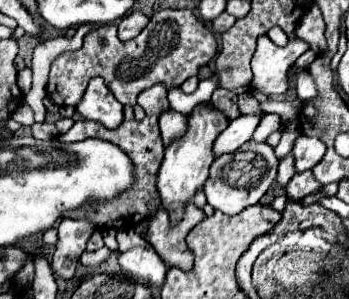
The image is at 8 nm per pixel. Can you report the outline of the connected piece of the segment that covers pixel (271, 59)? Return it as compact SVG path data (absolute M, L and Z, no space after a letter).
M268 35L258 37L258 47L256 53L252 57L252 83L250 89L262 93L262 95L280 95L282 89L288 89L288 69L290 65L304 53L308 51L308 43L298 39L298 43L288 43L286 47L278 47L276 43L272 43L272 39Z

